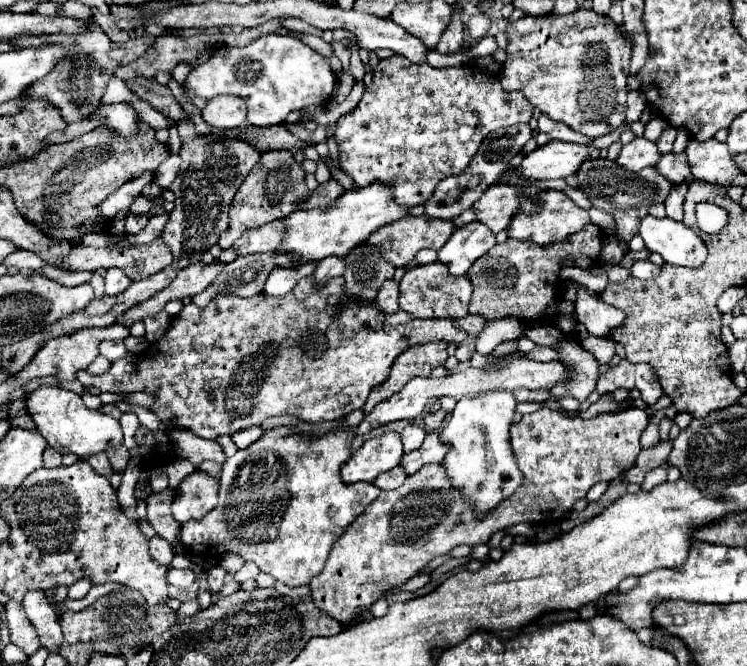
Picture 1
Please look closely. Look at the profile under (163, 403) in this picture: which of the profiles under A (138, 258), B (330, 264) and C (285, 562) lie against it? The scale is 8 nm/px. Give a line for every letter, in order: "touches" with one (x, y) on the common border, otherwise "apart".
A: apart
B: touches (325, 284)
C: touches (351, 412)

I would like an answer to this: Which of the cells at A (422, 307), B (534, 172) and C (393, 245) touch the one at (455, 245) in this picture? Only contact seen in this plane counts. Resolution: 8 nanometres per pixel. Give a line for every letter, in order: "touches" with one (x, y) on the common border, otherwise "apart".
A: touches (449, 270)
B: apart
C: touches (447, 240)

